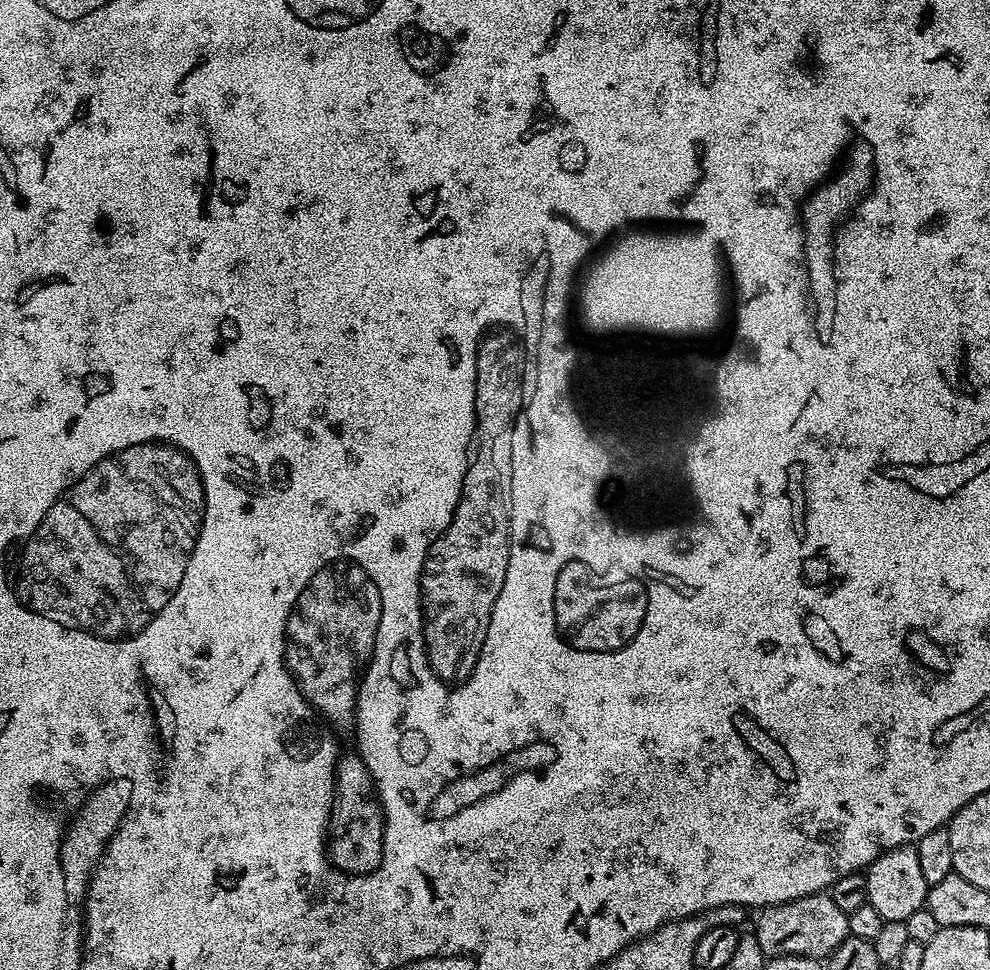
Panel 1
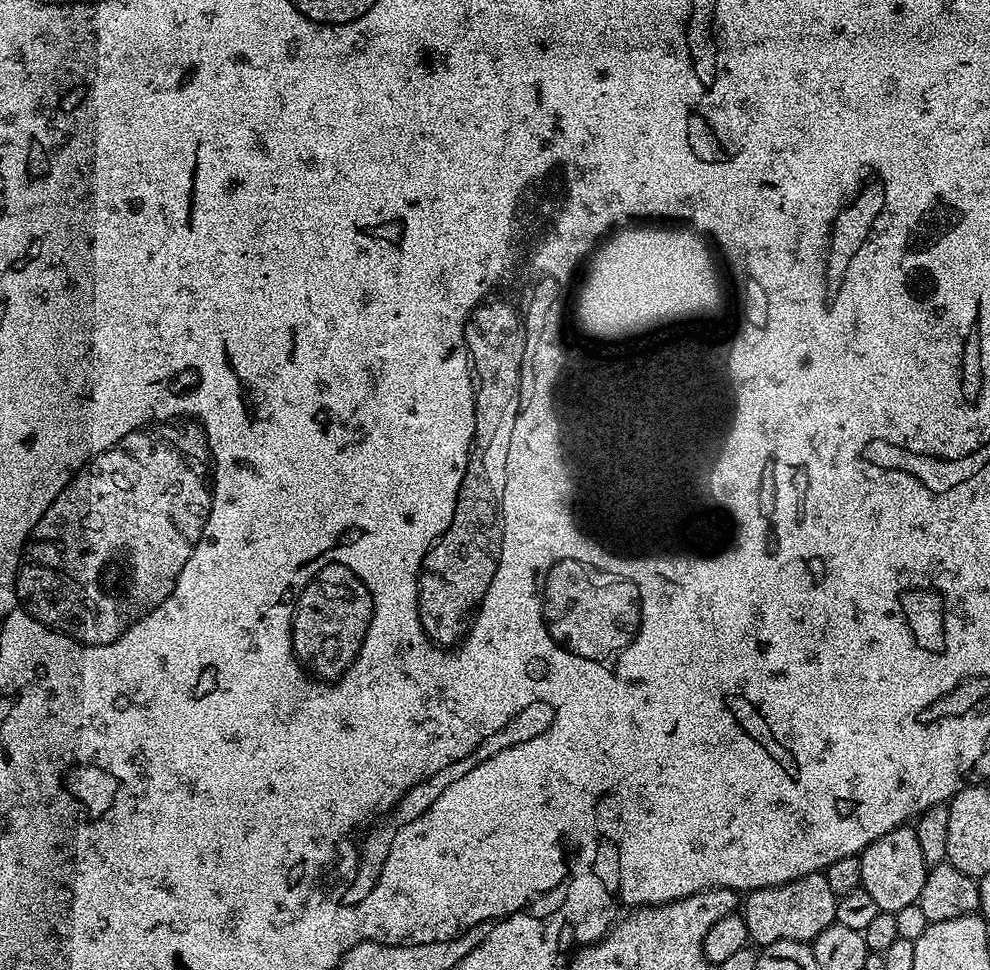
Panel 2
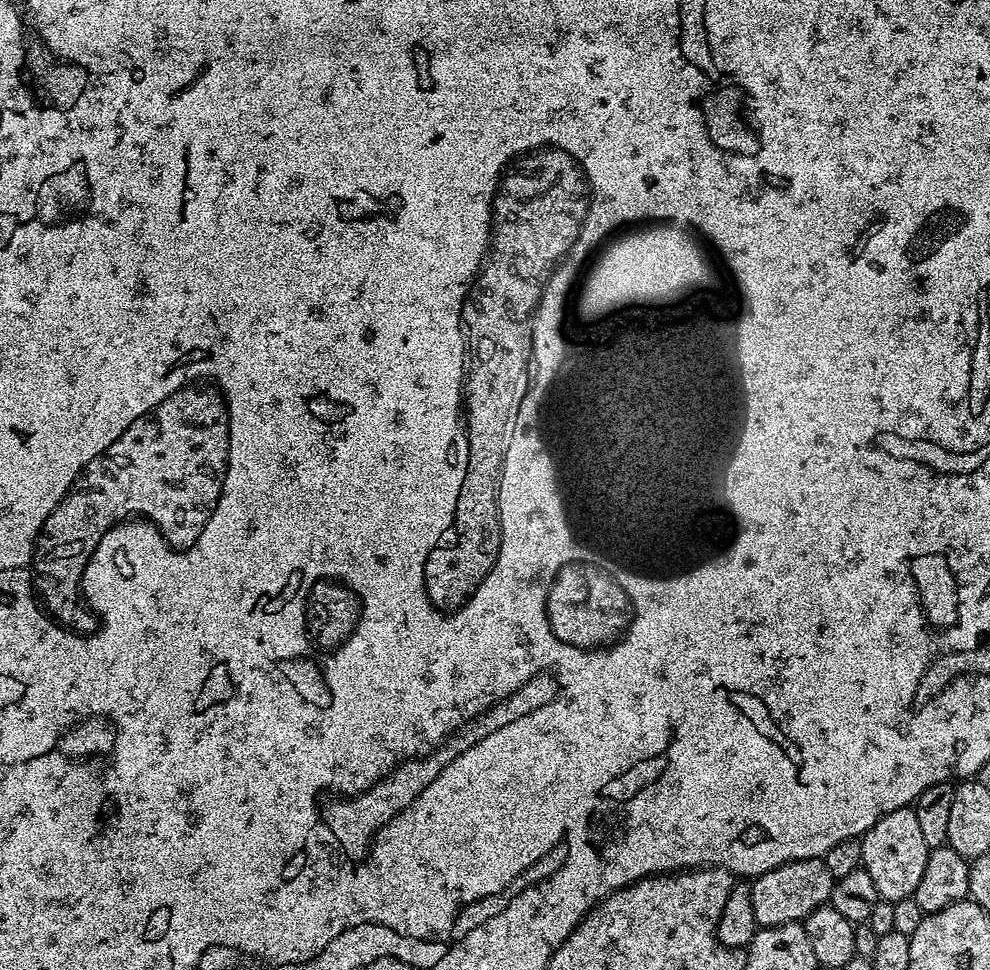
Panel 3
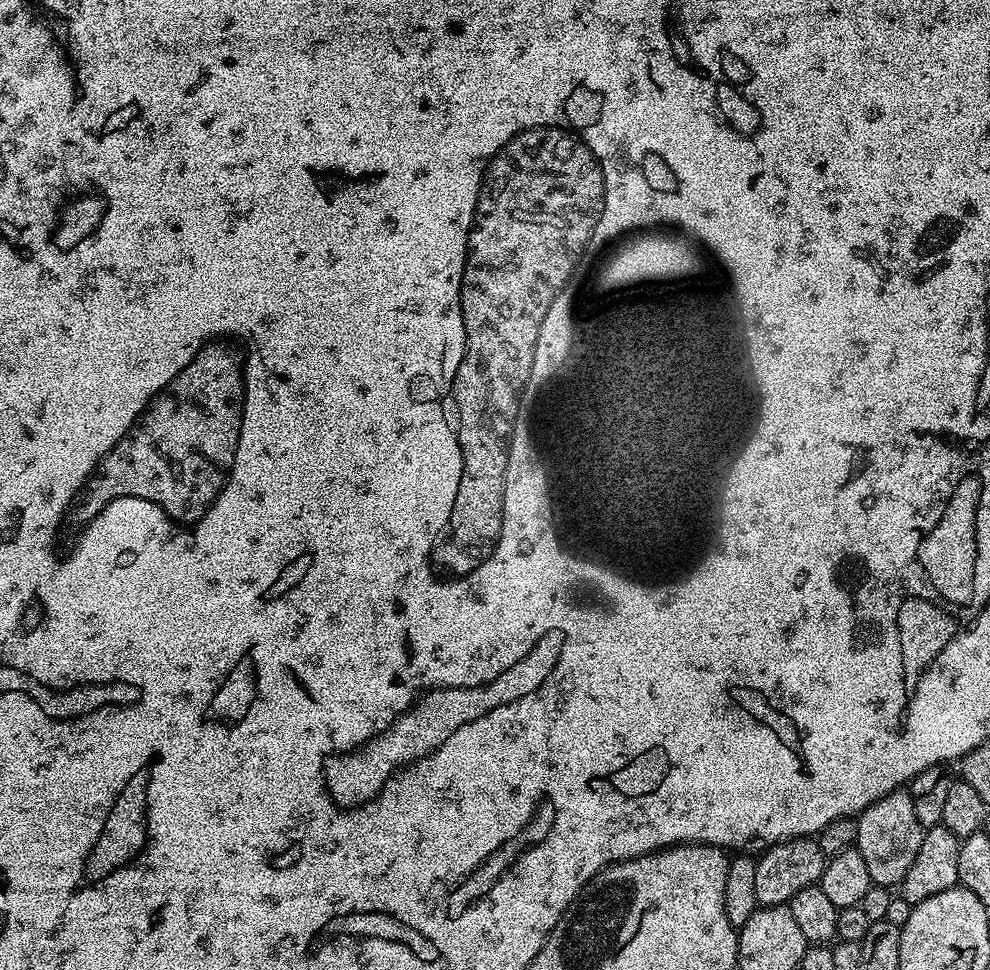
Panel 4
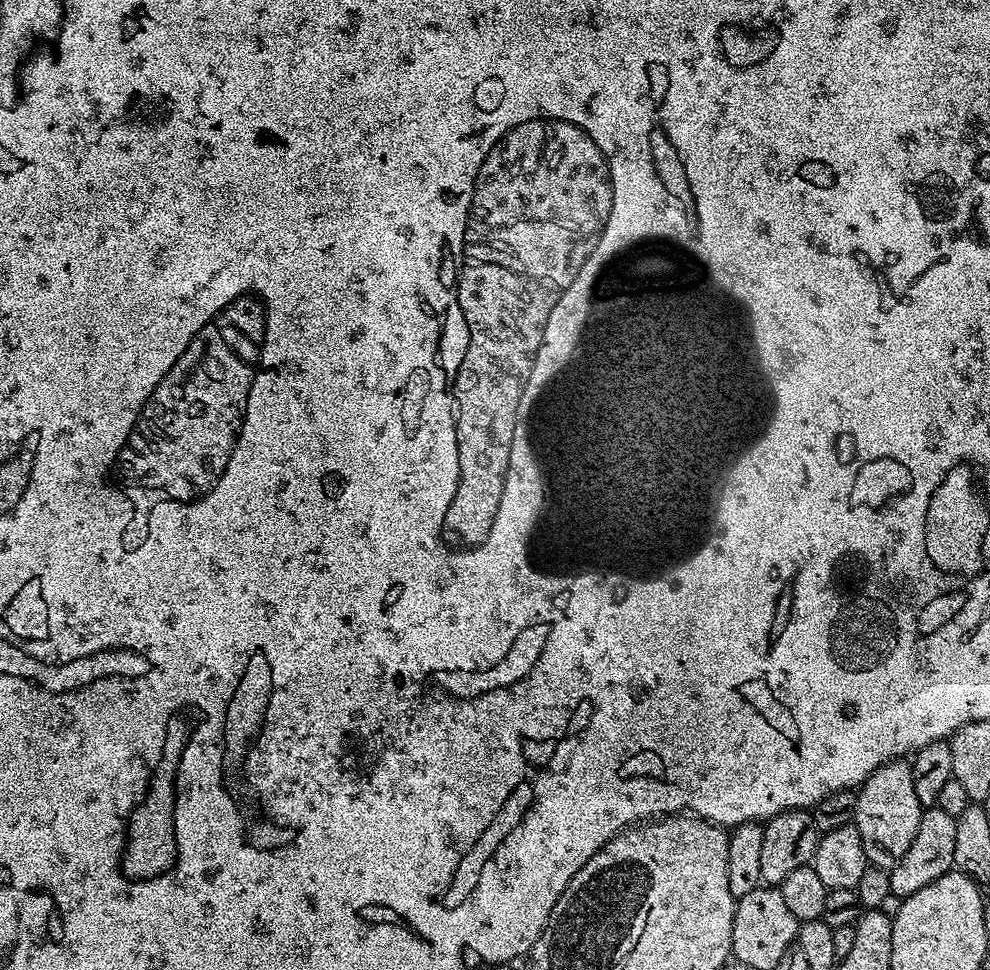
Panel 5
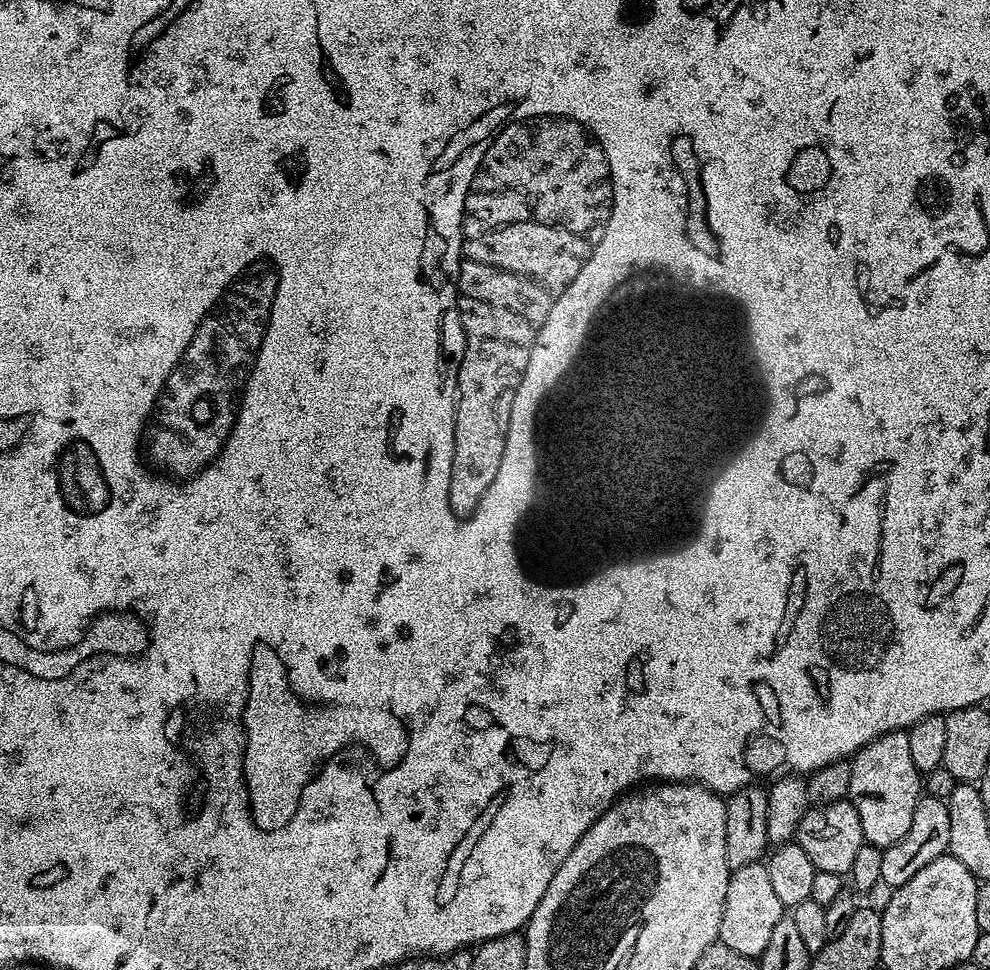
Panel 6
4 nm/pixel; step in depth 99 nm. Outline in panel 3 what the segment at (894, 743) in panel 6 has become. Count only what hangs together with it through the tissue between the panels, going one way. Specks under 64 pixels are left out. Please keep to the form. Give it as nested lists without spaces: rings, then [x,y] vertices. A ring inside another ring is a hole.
[[[906,807],[886,814],[859,837],[858,843],[862,846],[861,865],[866,874],[870,874],[874,890],[878,890],[882,900],[895,902],[915,897],[918,882],[922,882],[922,874],[926,872],[930,851],[926,846],[926,838],[922,838],[916,811]]]

